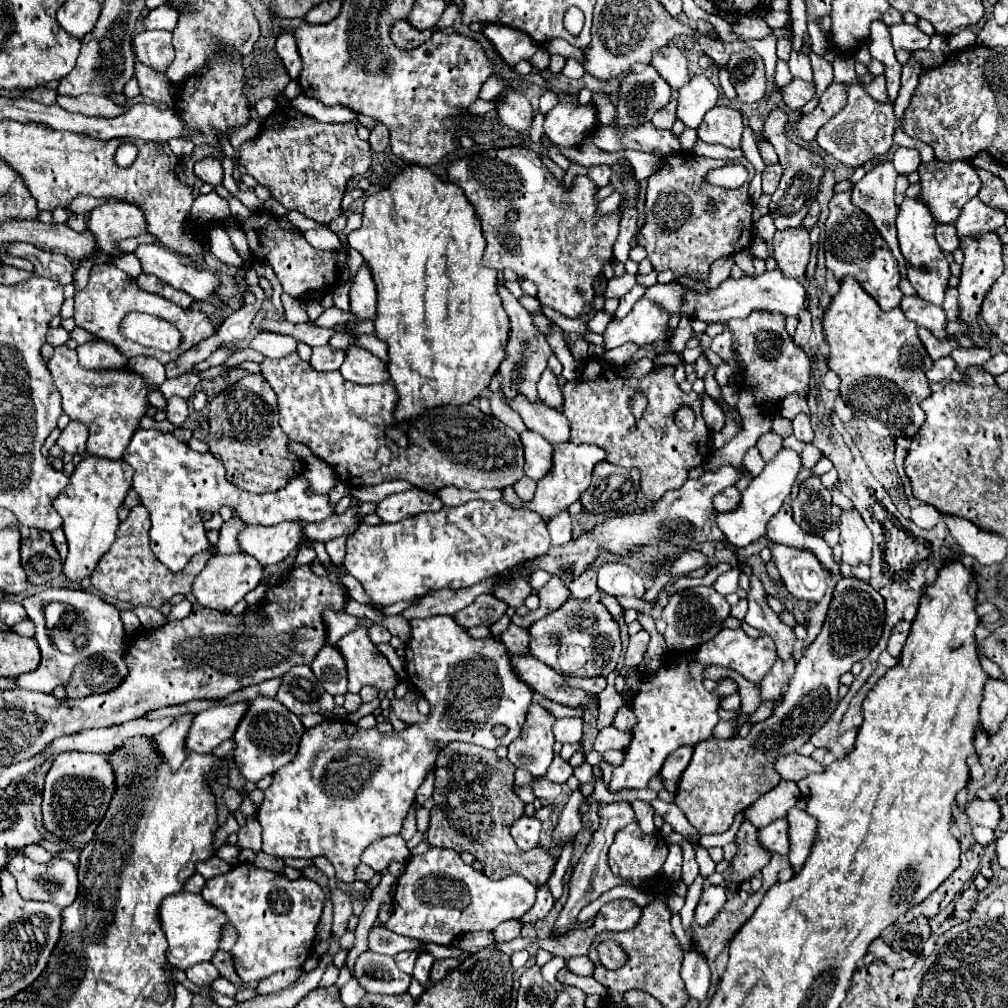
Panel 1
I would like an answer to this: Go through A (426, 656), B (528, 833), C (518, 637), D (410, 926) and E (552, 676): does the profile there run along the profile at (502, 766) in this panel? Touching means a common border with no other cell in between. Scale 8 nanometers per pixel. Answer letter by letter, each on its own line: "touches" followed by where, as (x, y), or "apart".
A: touches (462, 741)
B: touches (515, 840)
C: apart
D: touches (510, 875)
E: apart

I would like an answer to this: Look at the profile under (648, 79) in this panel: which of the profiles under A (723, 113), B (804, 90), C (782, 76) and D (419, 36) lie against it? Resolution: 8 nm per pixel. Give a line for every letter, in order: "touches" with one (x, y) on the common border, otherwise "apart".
A: apart
B: apart
C: apart
D: apart

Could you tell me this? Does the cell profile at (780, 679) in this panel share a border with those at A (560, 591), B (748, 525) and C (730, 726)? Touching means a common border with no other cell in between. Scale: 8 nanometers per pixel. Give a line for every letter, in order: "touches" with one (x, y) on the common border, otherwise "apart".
A: apart
B: apart
C: apart

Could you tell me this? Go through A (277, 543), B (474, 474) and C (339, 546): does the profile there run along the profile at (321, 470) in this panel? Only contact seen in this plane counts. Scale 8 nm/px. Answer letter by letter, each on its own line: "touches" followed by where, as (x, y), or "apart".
A: apart
B: touches (329, 465)
C: apart

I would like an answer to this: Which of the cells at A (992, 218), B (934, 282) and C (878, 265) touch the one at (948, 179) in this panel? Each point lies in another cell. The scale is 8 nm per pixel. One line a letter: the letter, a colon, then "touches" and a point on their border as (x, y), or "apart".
A: touches (963, 208)
B: touches (929, 209)
C: apart

